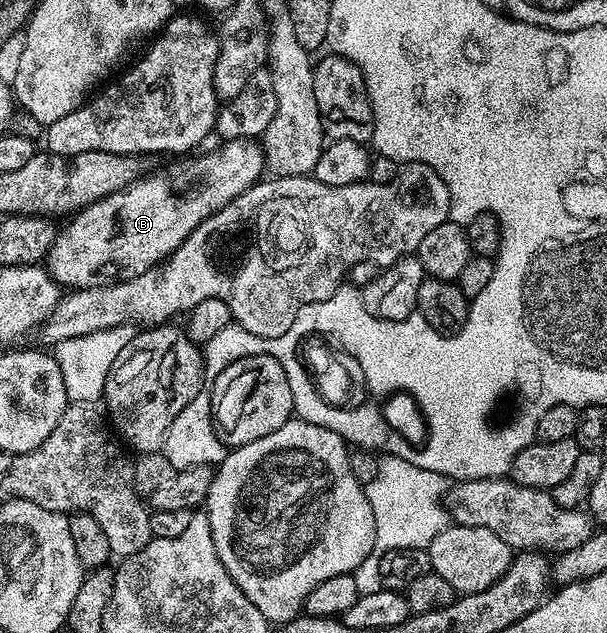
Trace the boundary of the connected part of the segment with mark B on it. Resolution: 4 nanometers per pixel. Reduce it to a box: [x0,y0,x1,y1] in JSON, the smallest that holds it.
[46,140,265,290]

